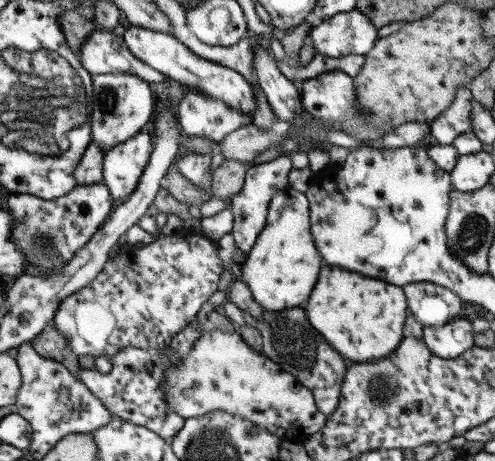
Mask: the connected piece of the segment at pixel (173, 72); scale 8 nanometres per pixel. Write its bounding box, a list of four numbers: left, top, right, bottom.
[123,25,255,117]

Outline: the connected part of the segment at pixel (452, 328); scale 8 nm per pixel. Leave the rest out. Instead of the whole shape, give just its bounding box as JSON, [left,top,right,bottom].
[423,314,475,358]

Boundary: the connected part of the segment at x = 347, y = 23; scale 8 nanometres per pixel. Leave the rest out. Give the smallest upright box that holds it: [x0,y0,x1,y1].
[307,9,379,58]

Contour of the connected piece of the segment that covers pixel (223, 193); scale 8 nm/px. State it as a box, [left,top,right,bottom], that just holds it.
[211,159,248,198]

